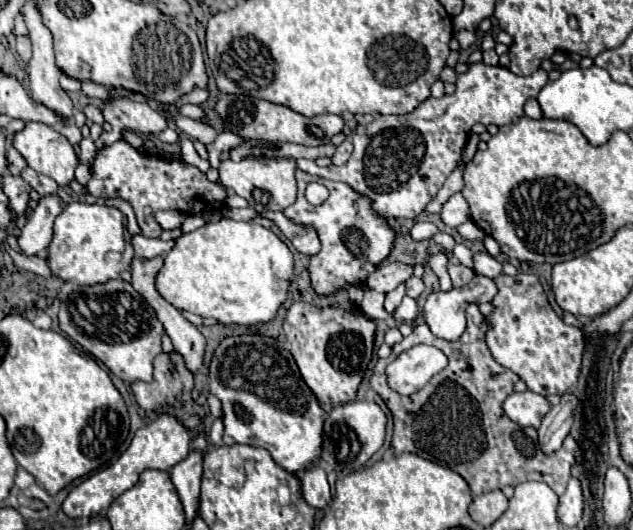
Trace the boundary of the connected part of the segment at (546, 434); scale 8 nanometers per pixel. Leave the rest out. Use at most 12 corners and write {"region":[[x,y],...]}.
{"region":[[563,393],[543,417],[539,447],[561,449],[571,431],[577,397]]}

